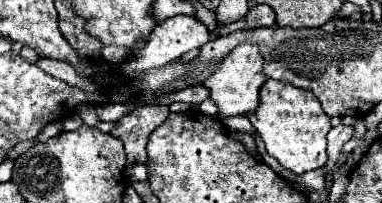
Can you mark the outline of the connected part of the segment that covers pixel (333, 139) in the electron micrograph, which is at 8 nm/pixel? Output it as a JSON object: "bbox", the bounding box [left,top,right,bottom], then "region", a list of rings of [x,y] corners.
{"bbox":[326,125,354,175],"region":[[[336,125],[336,127],[330,129],[330,133],[328,133],[328,163],[326,163],[326,175],[334,167],[334,163],[338,161],[340,149],[352,137],[352,133],[354,133],[352,127],[346,127],[346,125]]]}

